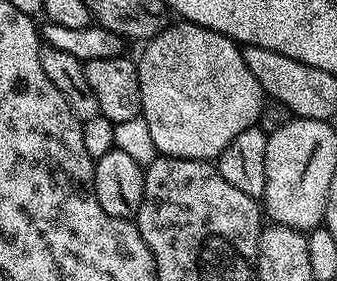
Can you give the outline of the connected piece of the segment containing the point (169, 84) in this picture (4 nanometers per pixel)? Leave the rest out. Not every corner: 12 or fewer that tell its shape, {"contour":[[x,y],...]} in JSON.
{"contour":[[168,23],[138,57],[159,156],[211,162],[263,91],[228,36]]}

